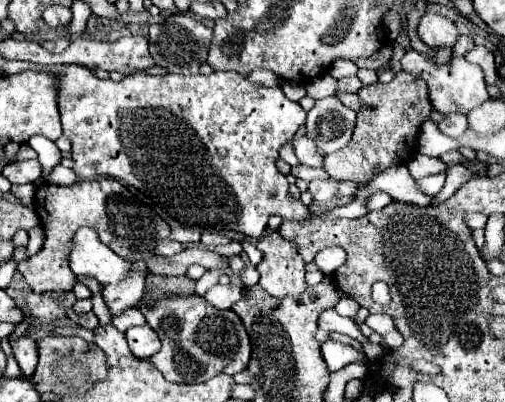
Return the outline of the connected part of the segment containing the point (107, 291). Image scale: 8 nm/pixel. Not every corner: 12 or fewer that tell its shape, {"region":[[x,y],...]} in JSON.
{"region":[[145,263],[119,285],[103,287],[113,317],[137,307],[145,291]]}

